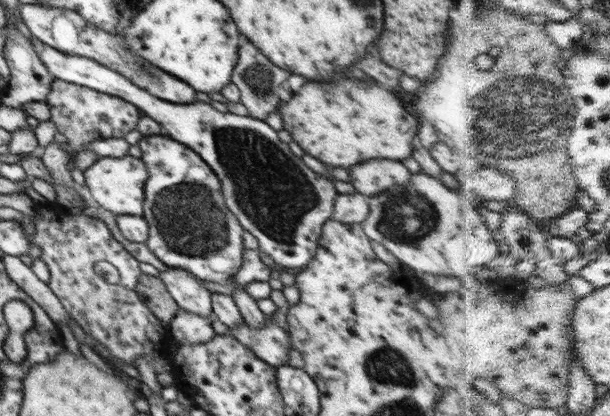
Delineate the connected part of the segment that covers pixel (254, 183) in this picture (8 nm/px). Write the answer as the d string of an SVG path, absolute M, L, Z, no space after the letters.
M33 35L29 36L29 41L54 78L117 96L136 105L147 117L155 119L163 127L165 135L199 154L199 157L217 174L221 182L225 206L231 210L231 213L235 214L243 230L249 231L257 238L262 254L267 253L269 257L273 258L274 263L293 271L296 271L298 267L305 268L313 259L317 251L318 239L323 231L322 226L333 215L337 190L333 187L334 182L323 175L317 177L317 173L313 173L297 155L293 155L289 150L289 144L281 141L277 136L277 130L265 123L265 120L236 115L231 112L222 113L206 102L177 105L177 103L163 101L160 97L155 97L155 95L140 89L116 71L97 63L95 60L61 52L44 44Z

